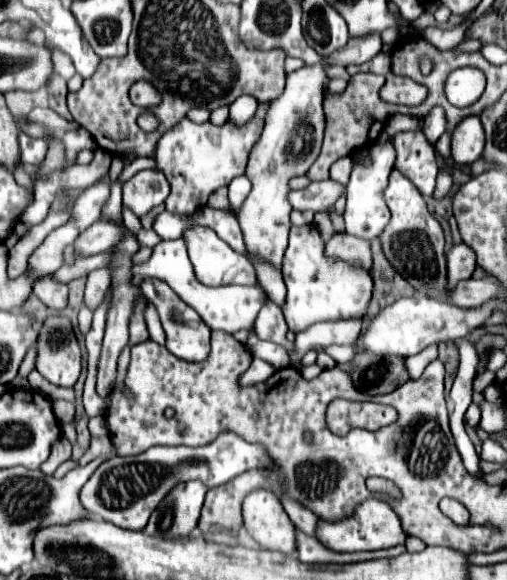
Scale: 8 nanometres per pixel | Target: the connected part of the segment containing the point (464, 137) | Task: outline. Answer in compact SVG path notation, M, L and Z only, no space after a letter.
M472 115L464 119L460 127L456 127L456 135L452 135L452 157L458 165L470 165L482 157L484 145L486 135L480 117Z

